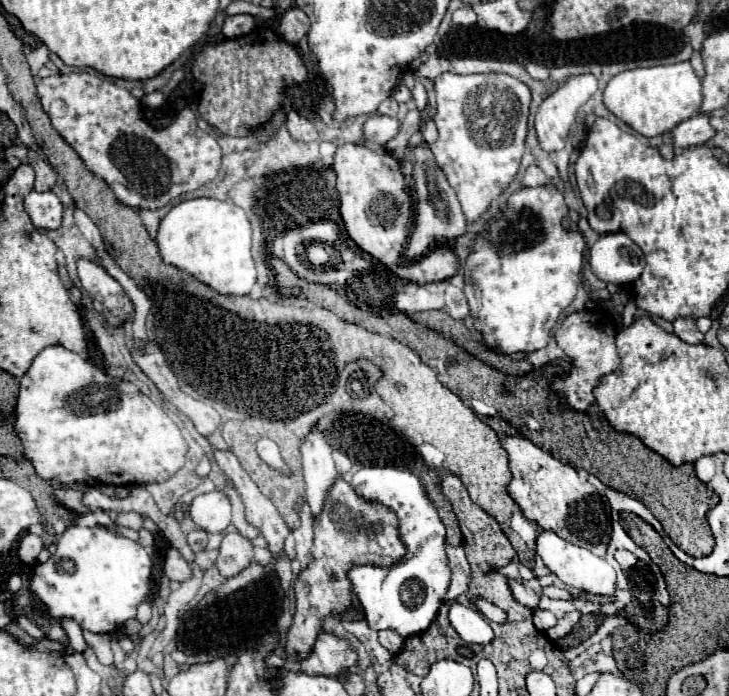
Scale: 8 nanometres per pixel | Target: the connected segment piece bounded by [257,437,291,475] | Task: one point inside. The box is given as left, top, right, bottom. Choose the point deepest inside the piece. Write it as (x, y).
(267, 449)

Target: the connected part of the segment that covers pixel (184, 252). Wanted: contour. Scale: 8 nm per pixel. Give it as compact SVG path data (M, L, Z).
M209 197L181 201L163 217L155 241L167 265L179 267L223 295L249 295L257 281L251 257L251 223L245 211L229 201Z

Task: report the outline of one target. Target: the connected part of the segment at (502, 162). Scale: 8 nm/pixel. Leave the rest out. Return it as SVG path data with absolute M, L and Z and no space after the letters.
M443 73L435 79L437 113L433 117L439 137L435 143L419 143L435 155L437 167L455 189L467 223L475 223L489 211L491 203L515 179L527 135L531 93L509 75L455 75Z

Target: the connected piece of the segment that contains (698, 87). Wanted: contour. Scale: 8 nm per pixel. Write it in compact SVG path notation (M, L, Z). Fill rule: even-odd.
M689 61L675 65L659 65L645 69L631 69L615 75L605 93L605 107L621 121L631 125L637 133L645 137L657 137L675 129L681 121L693 117L703 101L703 85Z

